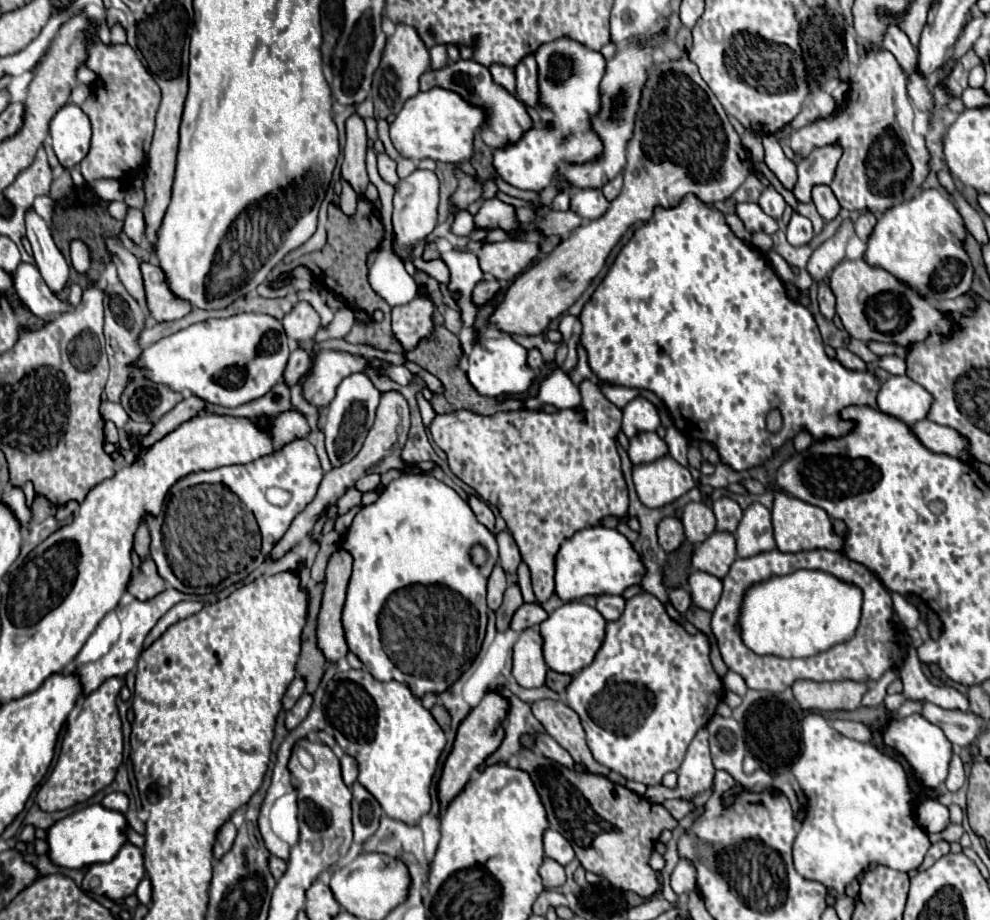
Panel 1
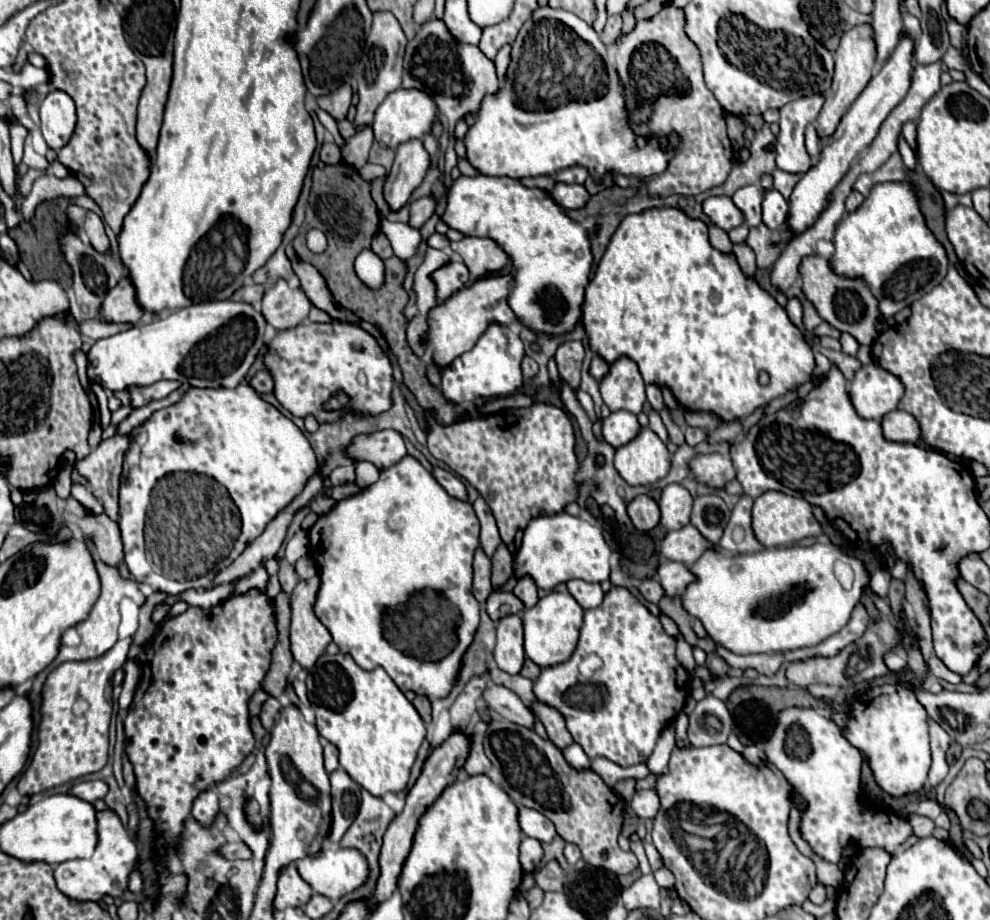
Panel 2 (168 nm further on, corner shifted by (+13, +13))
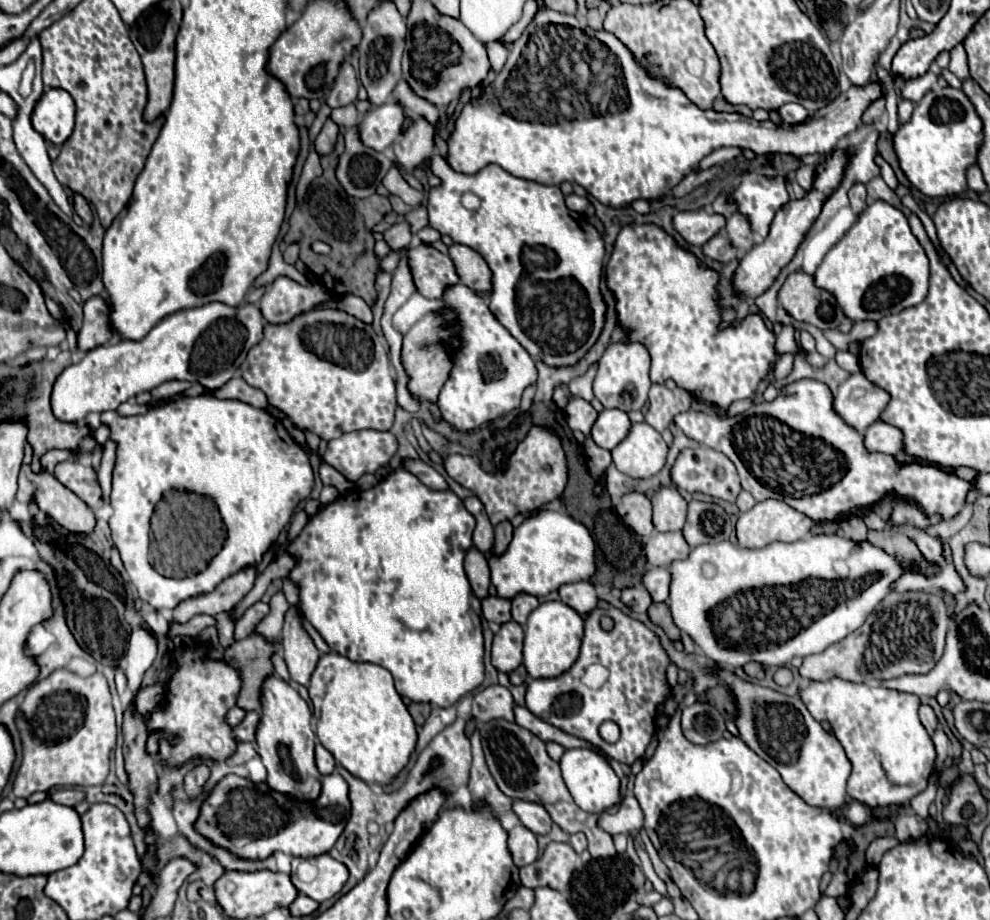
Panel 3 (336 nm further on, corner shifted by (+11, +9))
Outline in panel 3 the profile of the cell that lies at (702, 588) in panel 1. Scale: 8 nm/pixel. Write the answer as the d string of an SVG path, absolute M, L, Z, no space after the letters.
M647 568L643 574L643 586L651 594L653 602L665 602L669 598L671 574L667 568Z

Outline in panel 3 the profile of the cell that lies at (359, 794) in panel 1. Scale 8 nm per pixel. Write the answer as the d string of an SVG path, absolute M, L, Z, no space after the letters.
M333 772L329 776L321 776L321 794L317 800L297 800L287 798L287 794L279 794L271 790L267 784L253 784L247 778L241 778L237 774L227 774L221 778L211 794L203 800L199 818L193 824L193 828L207 838L213 846L229 850L235 858L247 858L247 860L265 860L275 852L291 854L291 856L303 856L303 858L315 858L319 854L325 854L333 848L339 834L343 832L347 820L349 820L349 788L347 782L339 772Z

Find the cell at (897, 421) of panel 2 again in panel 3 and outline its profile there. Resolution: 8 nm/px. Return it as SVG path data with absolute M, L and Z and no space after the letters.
M873 422L865 434L863 434L863 444L867 446L869 452L881 452L881 454L891 454L897 456L903 446L903 434L891 424L885 422Z

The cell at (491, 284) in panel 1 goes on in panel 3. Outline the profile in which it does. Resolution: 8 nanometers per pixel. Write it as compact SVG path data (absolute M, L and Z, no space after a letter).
M427 242L411 246L407 250L407 258L417 292L425 298L441 298L447 286L459 282L451 258Z

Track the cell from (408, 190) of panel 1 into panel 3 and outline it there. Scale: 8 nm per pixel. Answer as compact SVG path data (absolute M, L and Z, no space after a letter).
M417 116L393 148L401 166L417 168L433 156L433 146L433 126L423 116Z

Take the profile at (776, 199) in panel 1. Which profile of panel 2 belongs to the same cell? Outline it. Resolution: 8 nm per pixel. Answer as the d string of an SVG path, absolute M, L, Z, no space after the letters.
M755 184L743 186L731 198L735 206L745 214L745 224L749 228L761 224L761 198L763 198L761 186L755 186Z

